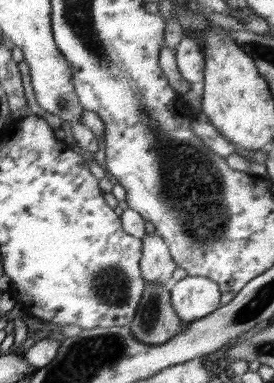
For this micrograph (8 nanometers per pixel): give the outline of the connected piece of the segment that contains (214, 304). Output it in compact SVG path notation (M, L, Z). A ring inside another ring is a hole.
M188 275L169 286L170 302L180 320L191 322L220 306L220 287L205 276Z

